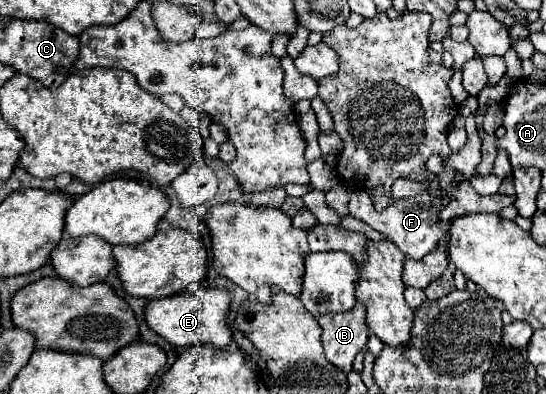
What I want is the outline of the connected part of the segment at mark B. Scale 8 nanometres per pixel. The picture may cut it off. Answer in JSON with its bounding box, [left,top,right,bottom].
[319,301,369,373]

